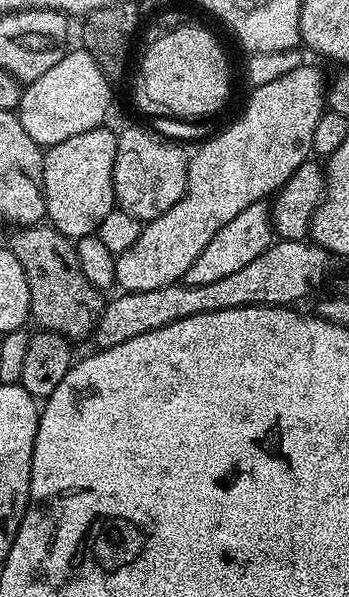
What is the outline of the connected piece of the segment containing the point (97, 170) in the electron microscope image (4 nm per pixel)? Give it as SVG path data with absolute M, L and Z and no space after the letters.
M105 125L92 128L88 132L79 132L77 136L68 136L60 144L49 147L42 155L42 190L46 194L46 218L49 225L68 239L77 240L95 233L100 228L100 220L108 212L116 209L113 190L113 164L116 161L118 135L114 130L106 130Z

